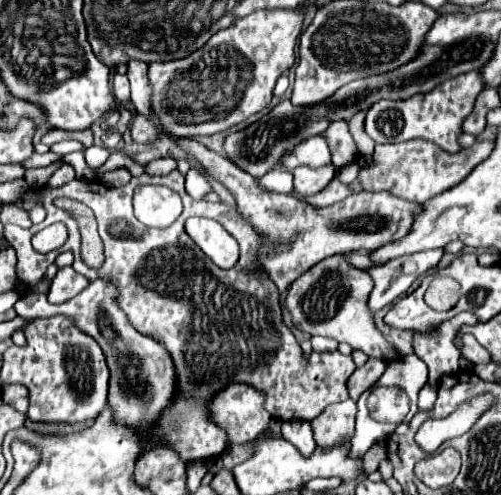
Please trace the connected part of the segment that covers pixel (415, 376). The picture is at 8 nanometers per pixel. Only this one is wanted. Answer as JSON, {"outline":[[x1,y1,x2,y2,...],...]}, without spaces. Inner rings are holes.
{"outline":[[405,355,398,361,389,364,377,382,377,385,397,385,408,395,411,395,411,401,414,402,411,406,411,414,406,418,407,421,410,421,419,410,417,406,418,394,421,387,427,383,425,369,427,369,427,365,417,355]]}

